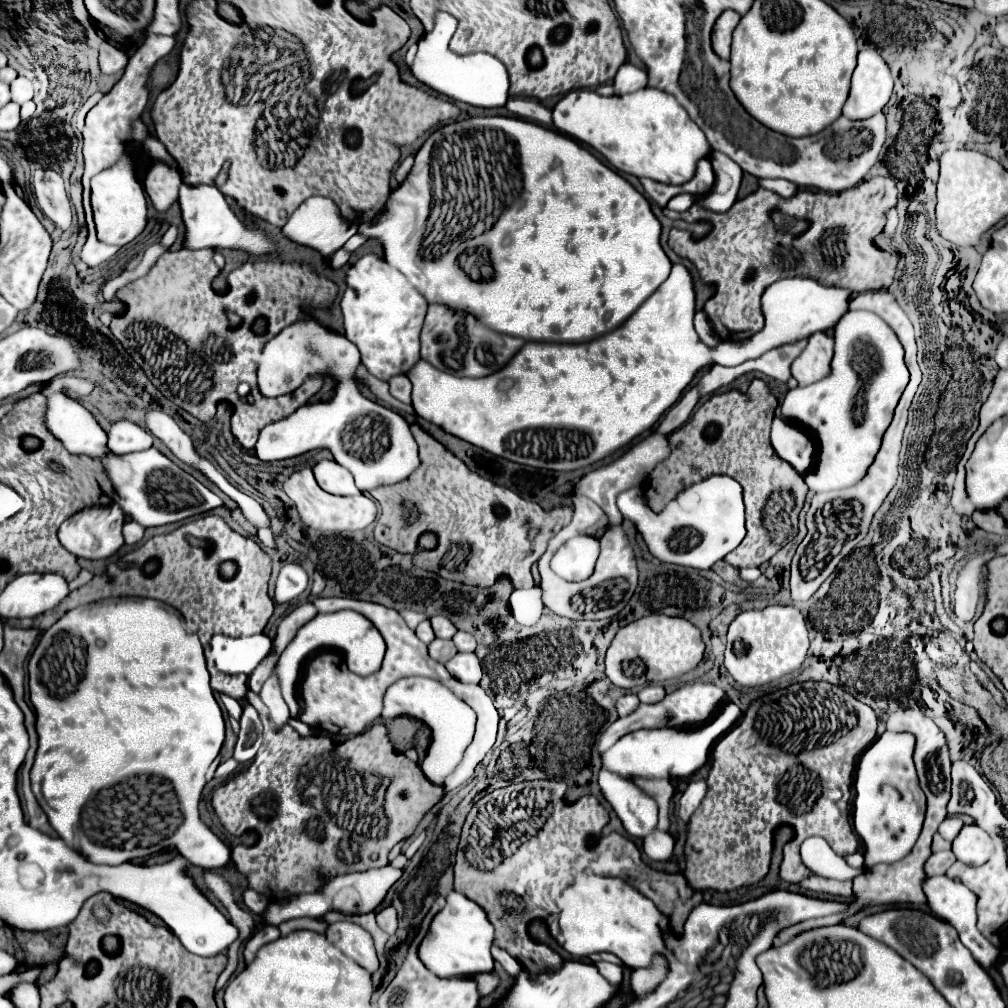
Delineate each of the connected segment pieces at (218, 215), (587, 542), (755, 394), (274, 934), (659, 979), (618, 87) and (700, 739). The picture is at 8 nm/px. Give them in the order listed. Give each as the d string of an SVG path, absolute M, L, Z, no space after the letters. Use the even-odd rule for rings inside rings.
M180 186L180 206L182 206L182 218L186 224L186 248L198 250L198 248L238 248L246 250L250 254L270 254L274 252L274 244L270 238L260 230L248 230L236 214L230 210L230 206L224 200L224 194L216 186Z
M576 536L568 540L552 558L550 568L564 580L586 580L594 572L594 564L600 556L600 542L592 536Z
M754 378L746 392L732 388L714 394L700 404L684 426L670 434L676 448L674 456L656 466L650 474L650 488L644 490L648 506L652 510L662 510L678 492L712 474L728 474L738 480L744 488L748 534L742 544L724 558L736 568L760 566L784 544L794 540L798 532L798 516L808 494L804 478L786 460L780 460L770 444L770 424L776 406L778 400L760 378ZM708 426L716 428L714 434L708 434Z
M270 924L262 926L262 928L246 942L246 948L244 948L244 960L246 960L246 964L250 964L252 960L254 960L256 952L258 952L264 944L274 942L274 940L278 940L278 938L280 938L278 926L270 926Z
M654 954L652 964L648 968L640 968L632 972L632 990L640 996L652 994L666 978L668 962L662 954Z
M622 64L616 78L614 78L614 90L616 94L628 94L628 92L636 92L640 88L646 86L646 72L632 66L632 64Z
M726 704L722 714L718 714L710 724L696 728L696 730L678 730L678 728L660 728L660 730L636 730L632 734L622 736L608 752L602 754L602 768L626 776L626 780L672 780L676 776L692 776L698 772L706 762L712 744L718 736L722 736L734 722L740 718L740 708L736 704Z

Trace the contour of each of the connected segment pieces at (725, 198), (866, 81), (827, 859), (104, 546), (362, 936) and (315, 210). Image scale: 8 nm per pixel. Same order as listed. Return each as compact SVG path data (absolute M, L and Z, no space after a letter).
M712 152L712 164L716 174L716 184L708 196L702 198L702 206L714 212L728 212L738 198L738 188L742 182L742 168L732 164L728 156L720 152Z
M874 48L862 50L858 54L858 66L856 66L856 70L852 74L852 90L850 90L850 96L848 96L846 104L844 104L842 114L846 118L852 118L852 120L870 118L888 104L890 96L892 96L892 74L890 74L888 64L878 54L878 50L874 50Z
M806 838L802 844L802 862L810 868L816 876L834 878L834 880L854 880L864 872L864 868L856 870L846 864L844 858L836 856L836 852L824 842L824 838Z
M118 504L112 506L92 506L76 512L70 516L58 530L58 538L62 546L76 554L78 558L90 558L90 560L104 560L116 554L124 546L124 536L122 536L122 526L124 526L124 512L120 510Z
M334 922L326 930L326 938L368 972L378 970L378 958L372 944L372 936L368 936L368 932L358 924Z
M312 196L306 202L300 204L300 208L292 214L288 224L282 228L285 237L293 242L310 247L322 253L335 253L347 242L347 240L358 232L358 224L346 220L338 206L330 198Z

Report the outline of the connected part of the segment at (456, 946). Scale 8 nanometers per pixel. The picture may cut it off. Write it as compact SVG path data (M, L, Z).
M450 892L444 910L436 914L436 918L430 924L428 936L420 944L420 960L440 978L492 972L495 964L490 956L492 940L494 940L494 926L490 924L486 912L466 896Z

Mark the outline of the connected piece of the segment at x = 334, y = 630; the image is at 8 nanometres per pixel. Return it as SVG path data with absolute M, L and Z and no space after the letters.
M340 610L340 612L332 612L332 614L316 614L304 628L300 628L300 632L294 636L294 640L288 644L288 648L280 654L278 662L276 662L276 676L280 682L280 690L282 696L290 708L292 718L298 716L298 702L296 702L296 694L294 694L294 686L298 680L298 670L300 670L300 662L320 650L320 648L336 648L342 650L344 658L346 658L347 667L360 676L368 676L374 674L384 658L384 650L386 644L380 636L380 632L374 628L372 622L368 622L362 614L352 612L352 610Z

